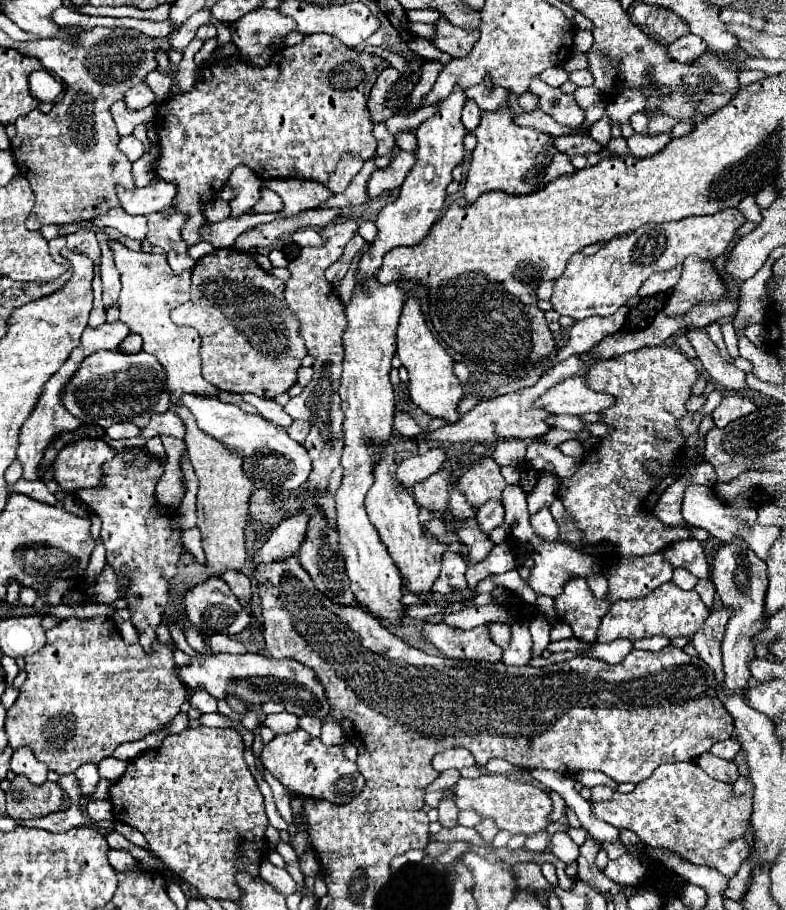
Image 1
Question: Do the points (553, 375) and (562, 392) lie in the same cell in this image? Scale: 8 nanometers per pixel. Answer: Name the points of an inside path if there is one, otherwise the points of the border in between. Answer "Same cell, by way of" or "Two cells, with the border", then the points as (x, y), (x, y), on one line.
Two cells, with the border (551, 415), (548, 411), (534, 406), (537, 399), (545, 391), (554, 387), (557, 383), (569, 379), (569, 377), (584, 376)

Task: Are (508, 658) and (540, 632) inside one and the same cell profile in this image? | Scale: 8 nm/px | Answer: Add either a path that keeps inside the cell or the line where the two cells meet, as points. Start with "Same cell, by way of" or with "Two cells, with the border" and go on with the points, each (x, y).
Two cells, with the border (528, 622), (528, 626), (533, 640), (532, 658)

